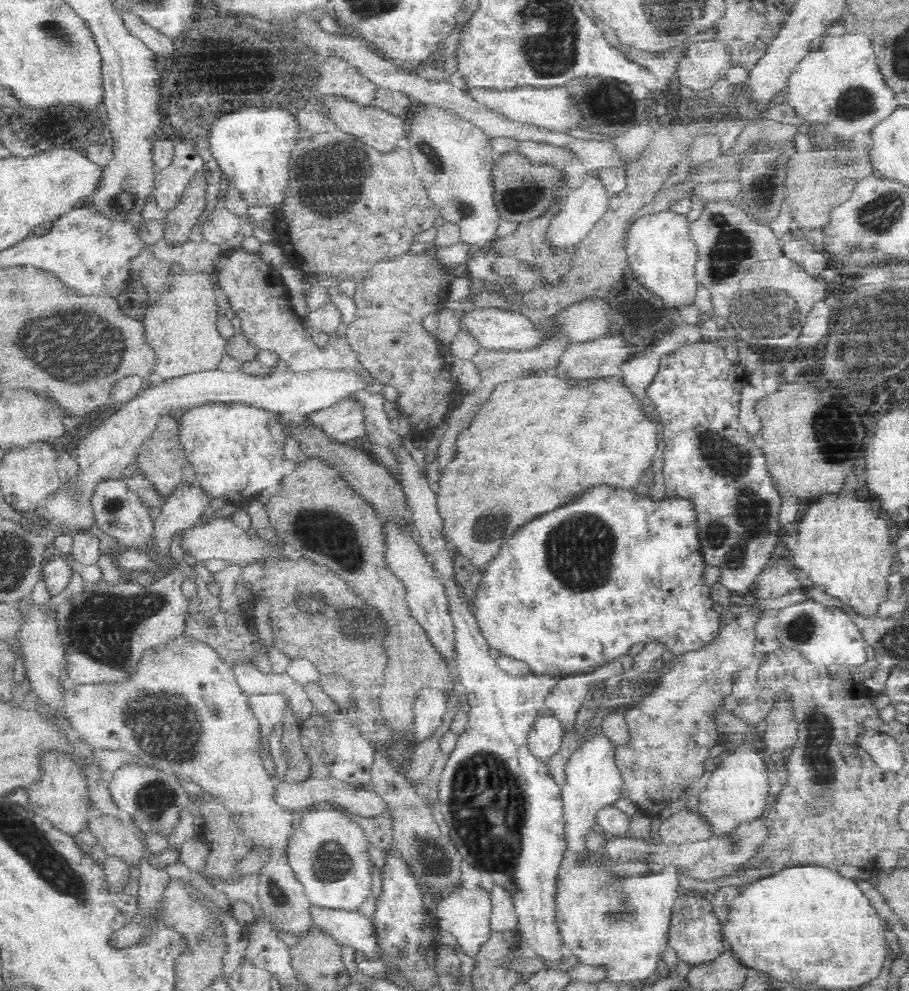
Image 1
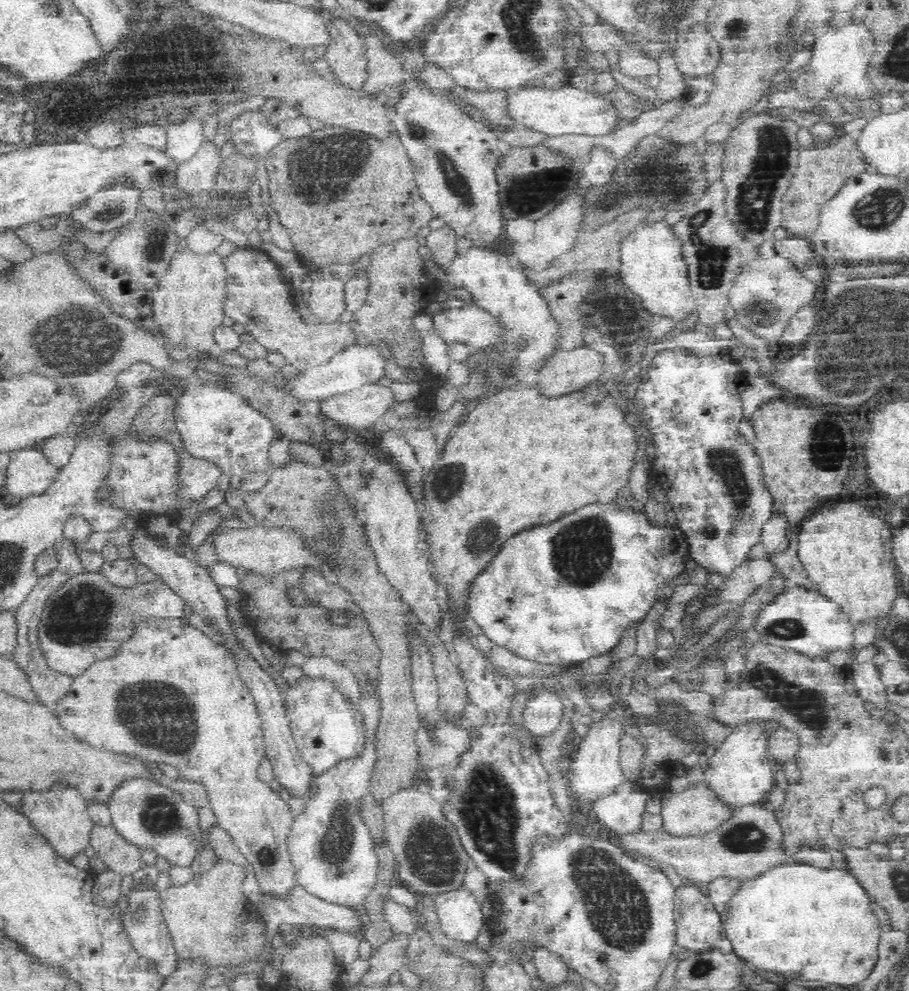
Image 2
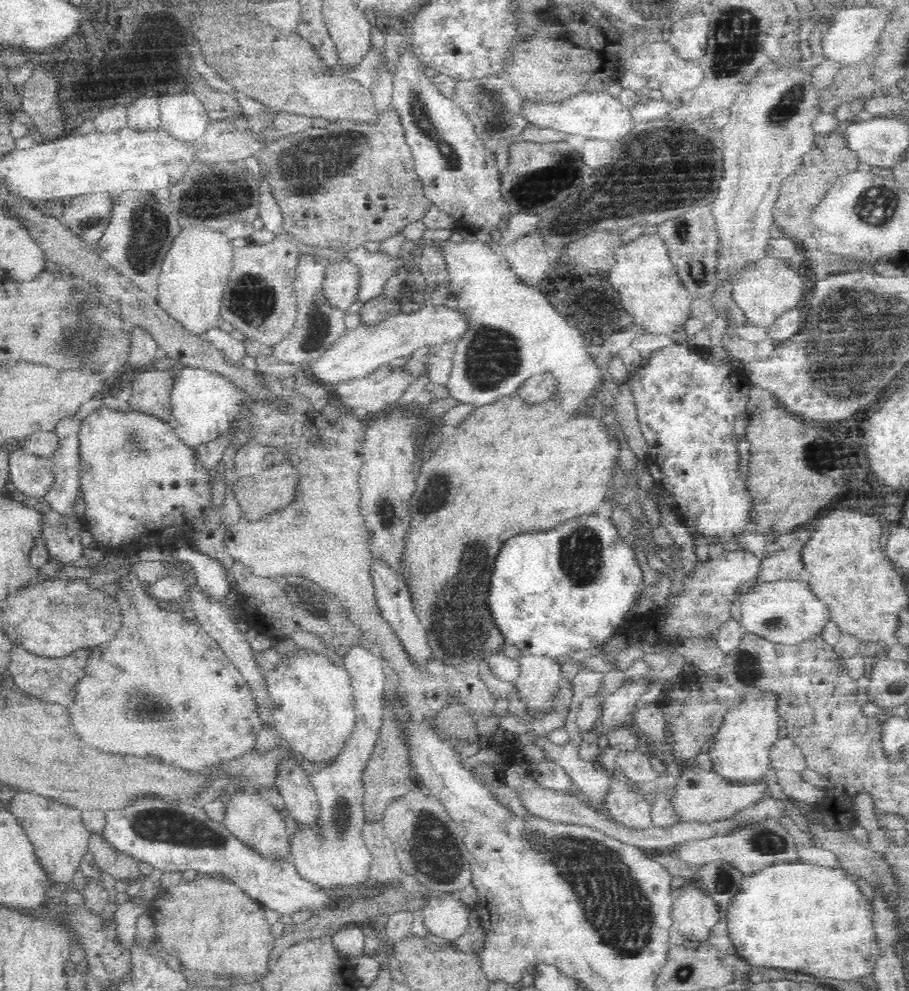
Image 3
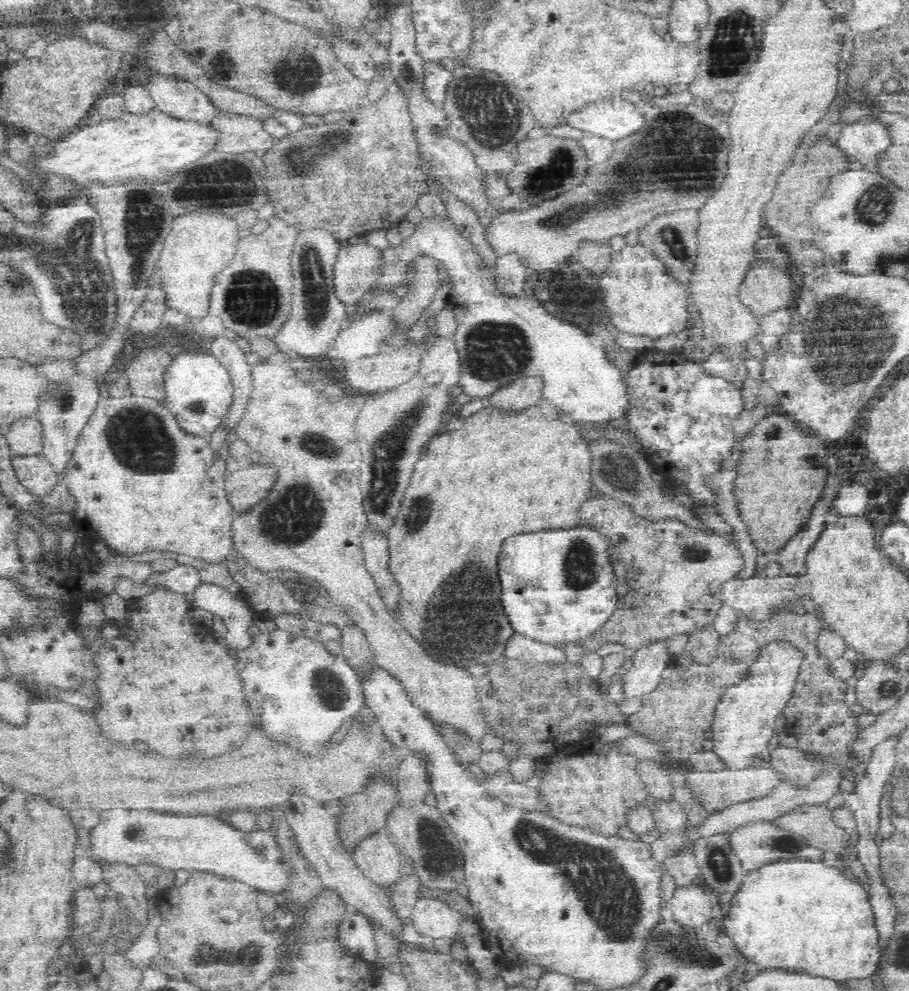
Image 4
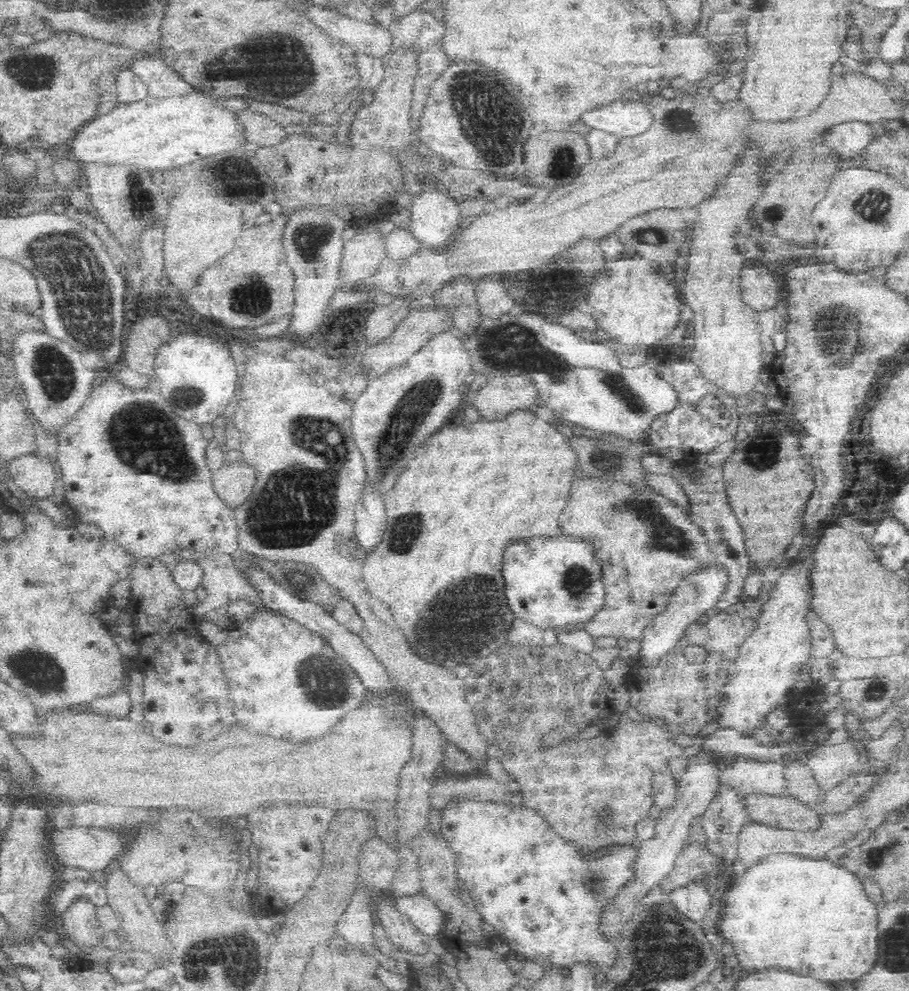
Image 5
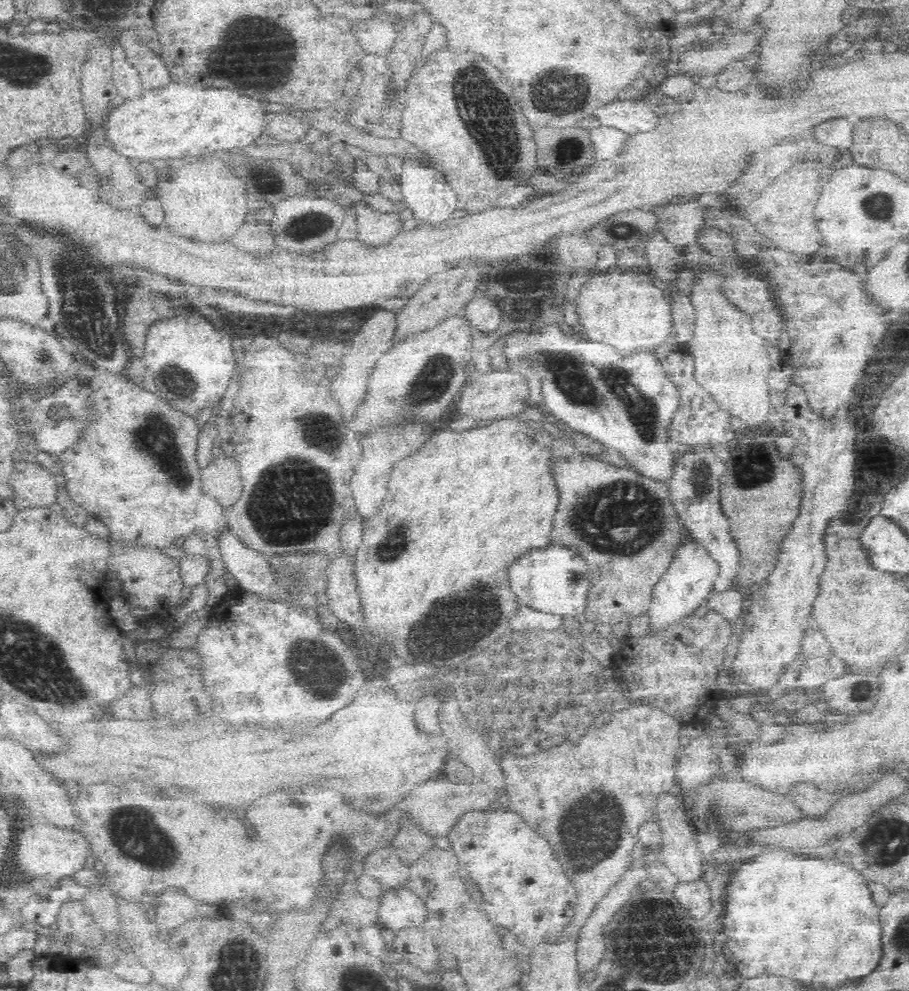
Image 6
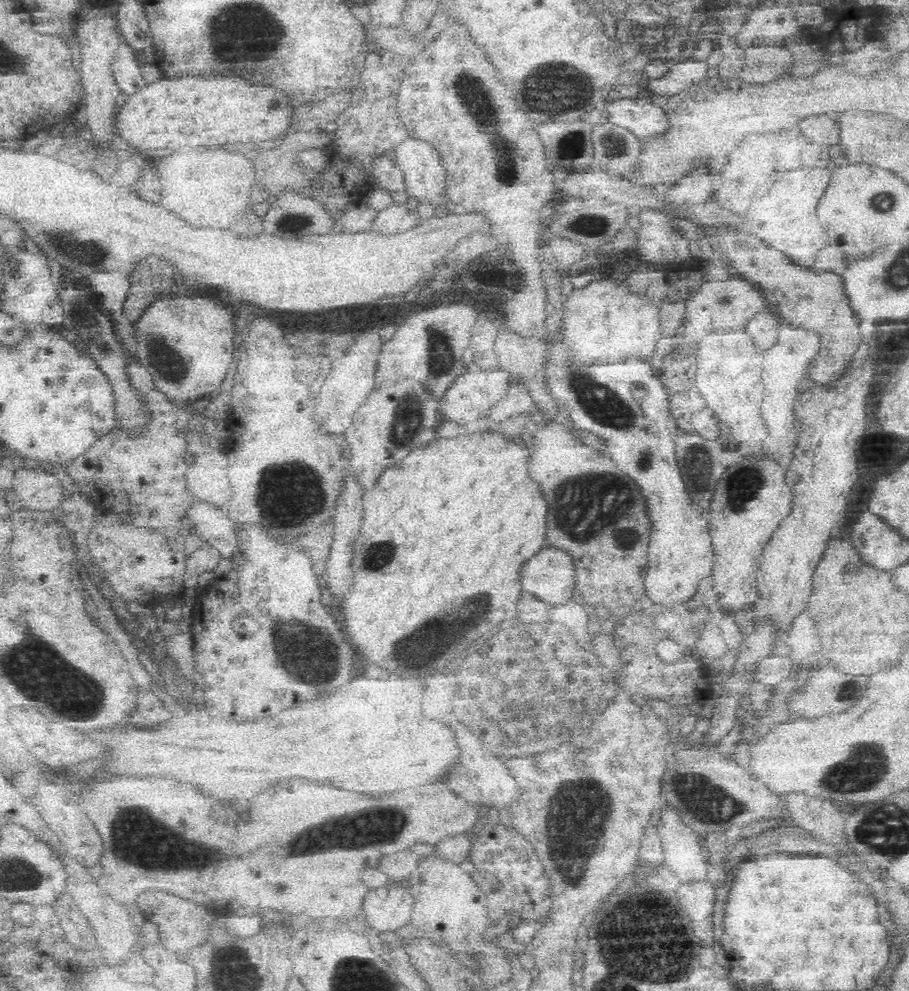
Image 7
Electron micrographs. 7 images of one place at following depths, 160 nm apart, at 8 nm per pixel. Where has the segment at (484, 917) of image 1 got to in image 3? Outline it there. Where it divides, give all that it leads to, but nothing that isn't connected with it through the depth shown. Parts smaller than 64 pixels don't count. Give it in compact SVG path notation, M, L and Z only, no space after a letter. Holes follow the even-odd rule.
M441 893L432 894L419 913L430 935L454 943L468 926L468 909L456 894Z

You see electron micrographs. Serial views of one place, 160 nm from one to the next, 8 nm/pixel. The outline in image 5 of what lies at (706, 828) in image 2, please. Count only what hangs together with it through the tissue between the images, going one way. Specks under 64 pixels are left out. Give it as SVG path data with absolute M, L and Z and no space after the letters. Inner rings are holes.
M738 757L732 765L723 768L720 784L736 786L742 794L782 794L782 788L786 788L786 778L782 776L786 768L786 762L762 762Z

